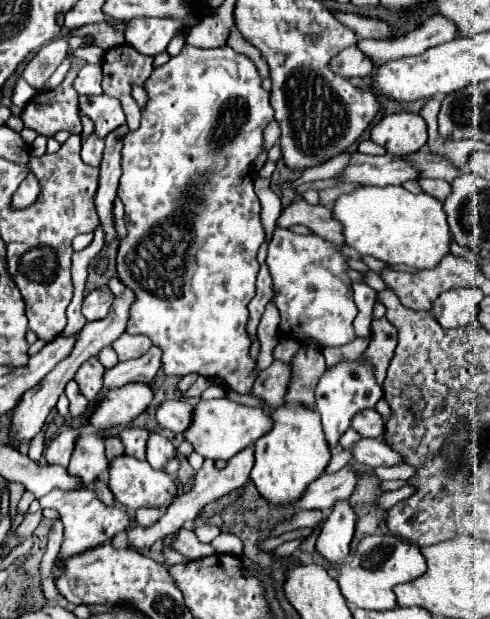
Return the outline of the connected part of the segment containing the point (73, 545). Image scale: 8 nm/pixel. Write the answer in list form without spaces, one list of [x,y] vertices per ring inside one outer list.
[[[91,488],[85,490],[77,490],[77,492],[61,492],[61,490],[53,490],[47,496],[39,498],[41,508],[55,508],[63,520],[65,526],[65,536],[63,536],[63,544],[61,544],[61,552],[57,556],[53,574],[55,578],[59,578],[63,574],[63,562],[71,556],[83,554],[91,548],[97,548],[105,542],[109,542],[115,534],[125,532],[131,526],[131,516],[127,511],[111,506],[105,506]]]

